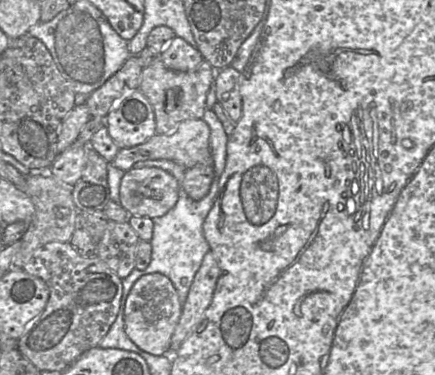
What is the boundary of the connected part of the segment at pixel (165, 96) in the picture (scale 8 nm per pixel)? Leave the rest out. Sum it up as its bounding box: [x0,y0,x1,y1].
[139,60,216,134]

